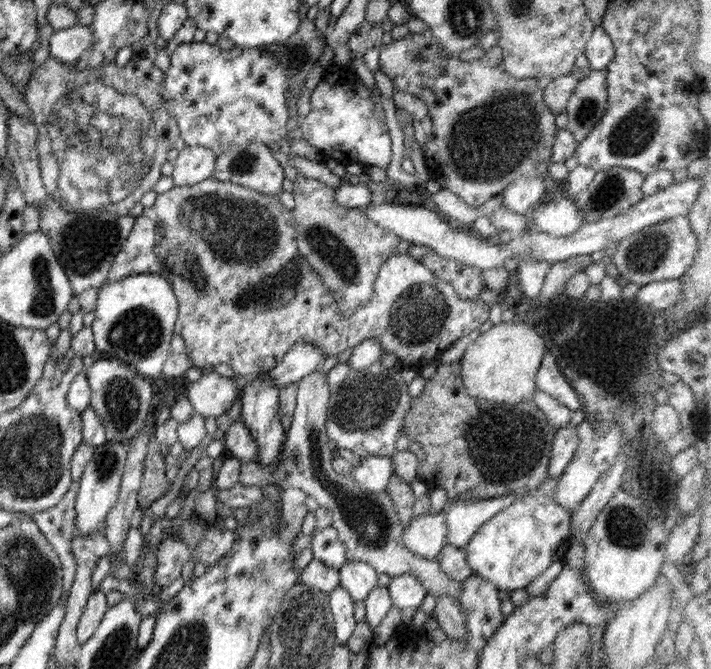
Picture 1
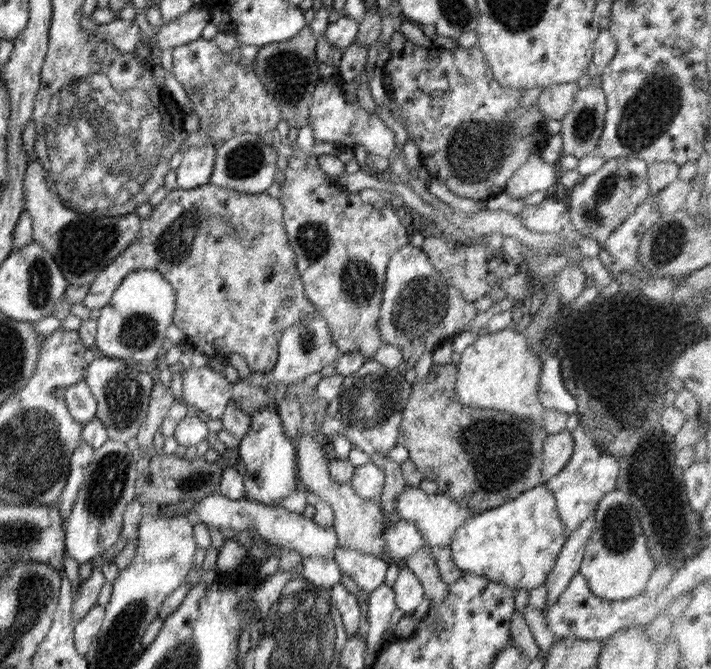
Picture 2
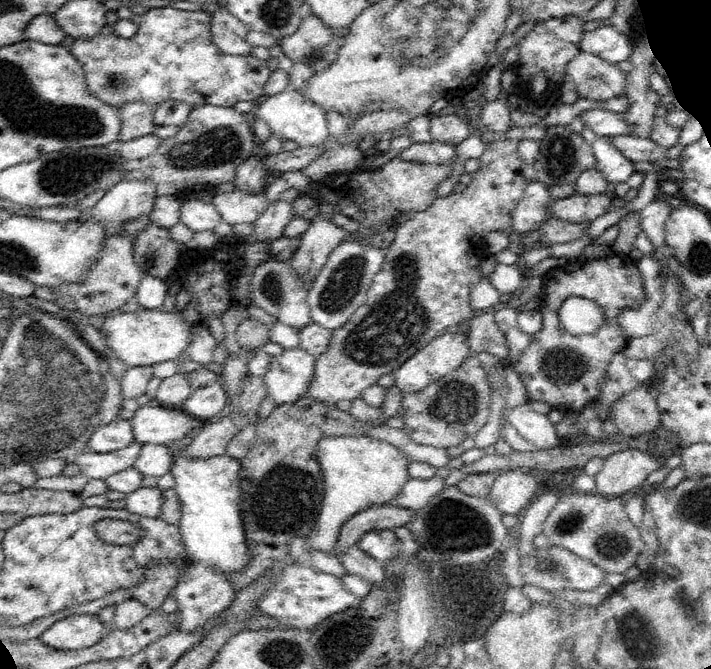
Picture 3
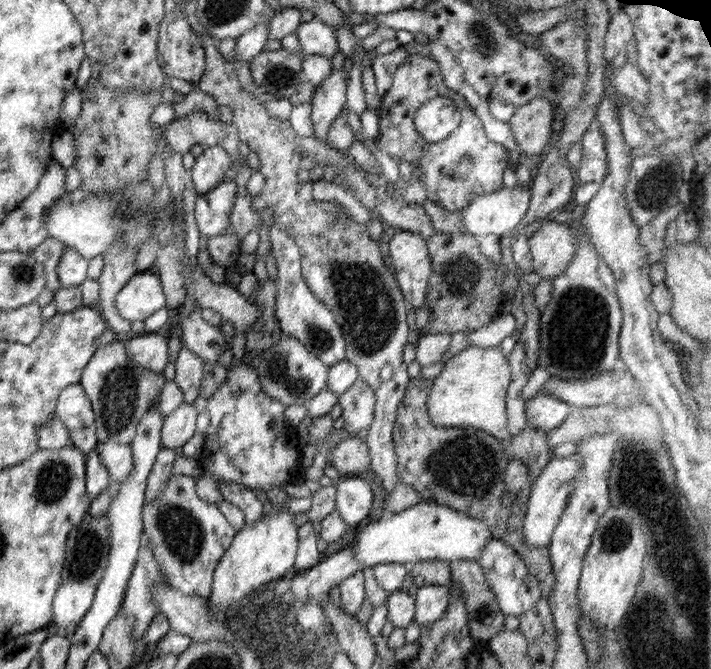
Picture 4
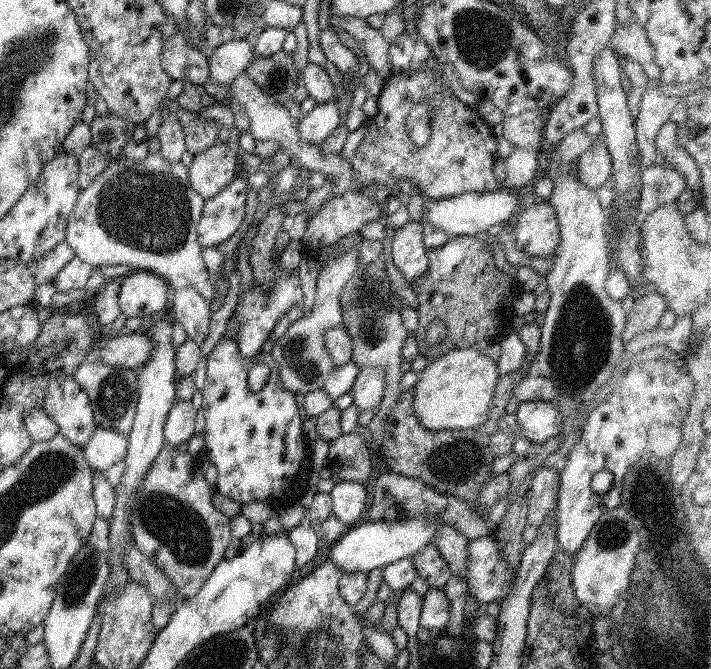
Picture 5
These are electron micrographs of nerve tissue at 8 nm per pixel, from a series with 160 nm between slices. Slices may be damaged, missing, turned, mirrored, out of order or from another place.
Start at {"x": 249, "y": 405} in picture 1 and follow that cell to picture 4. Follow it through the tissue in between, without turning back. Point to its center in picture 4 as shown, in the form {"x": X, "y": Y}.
{"x": 261, "y": 553}

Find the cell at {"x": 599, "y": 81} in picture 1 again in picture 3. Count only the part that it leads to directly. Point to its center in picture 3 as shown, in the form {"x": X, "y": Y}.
{"x": 624, "y": 474}

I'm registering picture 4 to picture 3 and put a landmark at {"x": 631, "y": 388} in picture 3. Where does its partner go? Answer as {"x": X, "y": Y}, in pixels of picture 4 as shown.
{"x": 518, "y": 106}

